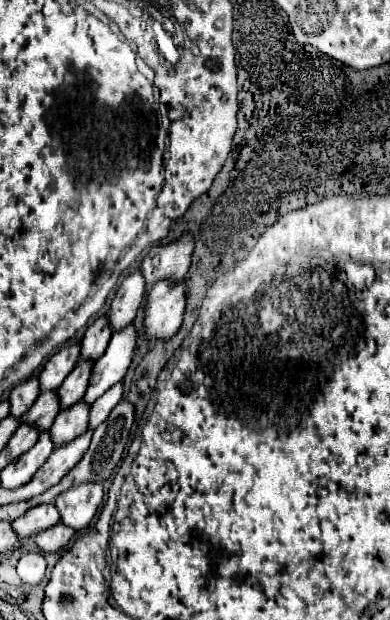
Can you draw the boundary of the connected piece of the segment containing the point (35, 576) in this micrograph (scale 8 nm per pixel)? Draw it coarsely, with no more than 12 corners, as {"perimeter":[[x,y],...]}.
{"perimeter":[[40,551],[20,557],[18,575],[24,583],[44,579],[46,559]]}

